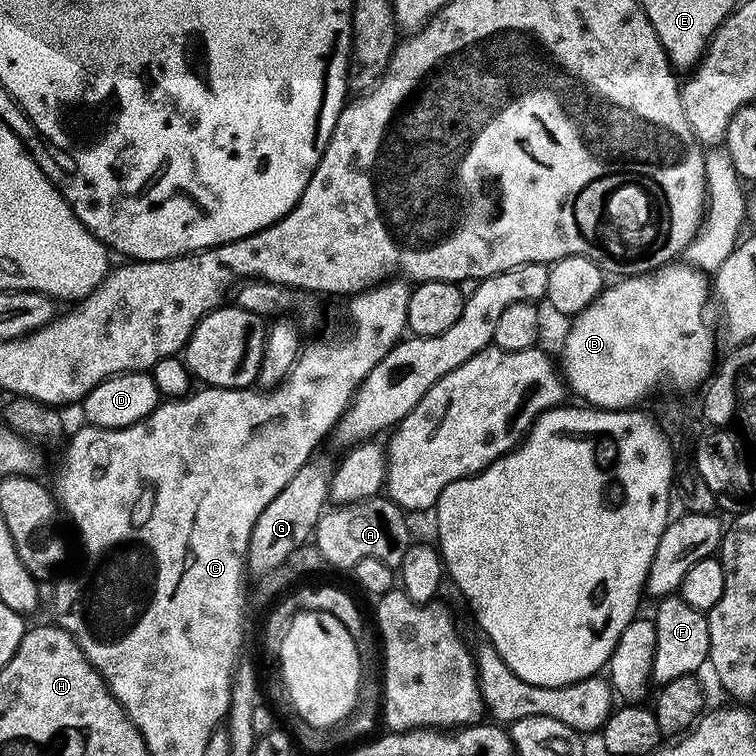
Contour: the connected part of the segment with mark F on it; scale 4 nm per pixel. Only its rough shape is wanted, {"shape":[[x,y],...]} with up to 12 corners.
{"shape":[[679,594],[654,615],[652,680],[709,663],[708,617]]}

